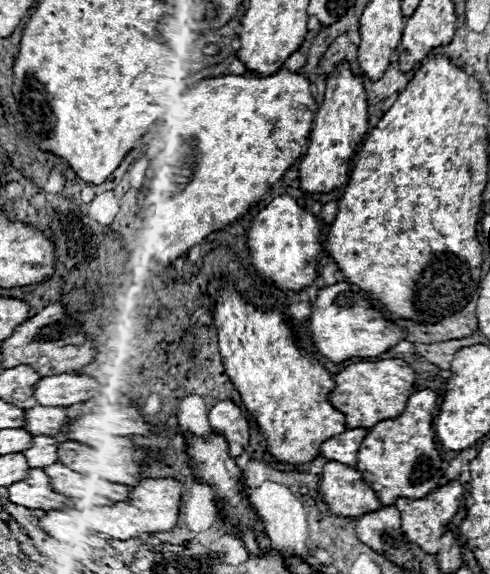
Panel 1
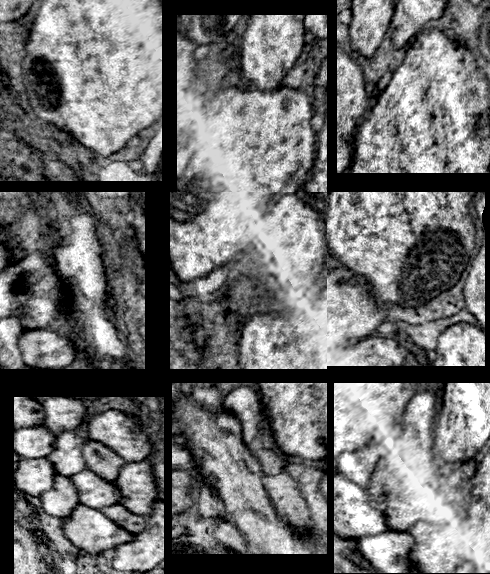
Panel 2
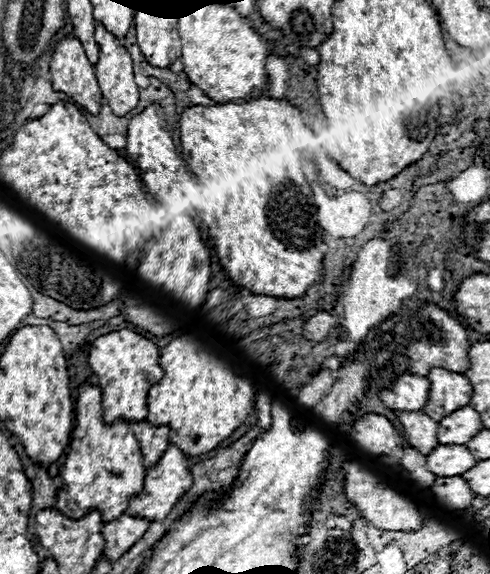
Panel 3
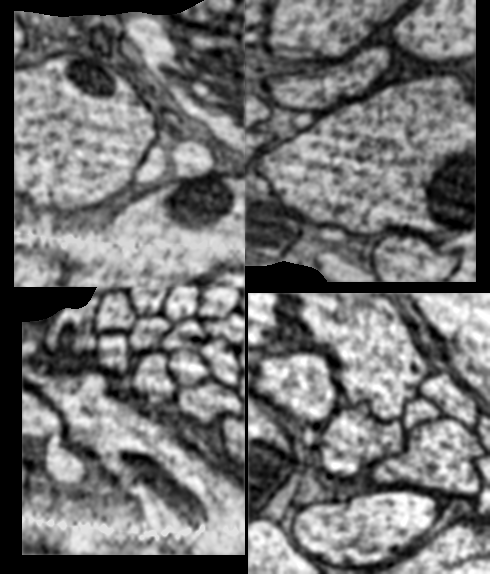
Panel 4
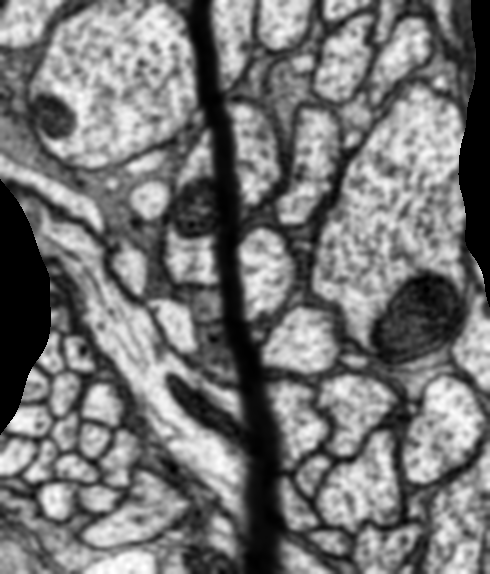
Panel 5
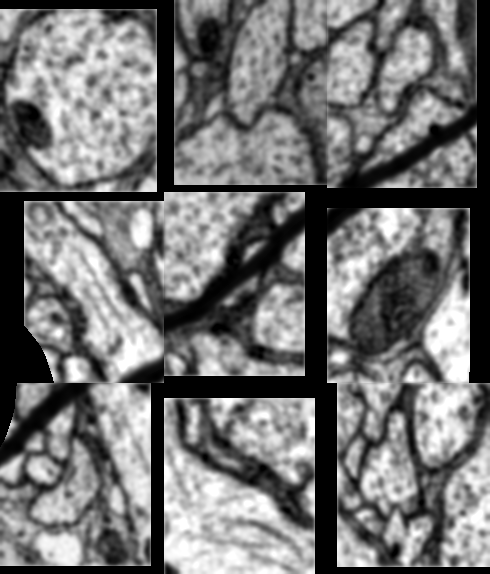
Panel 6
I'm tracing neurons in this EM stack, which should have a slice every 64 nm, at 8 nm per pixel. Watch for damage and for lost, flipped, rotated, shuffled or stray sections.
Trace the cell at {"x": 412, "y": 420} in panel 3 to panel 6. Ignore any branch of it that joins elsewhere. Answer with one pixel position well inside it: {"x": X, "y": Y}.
{"x": 35, "y": 396}

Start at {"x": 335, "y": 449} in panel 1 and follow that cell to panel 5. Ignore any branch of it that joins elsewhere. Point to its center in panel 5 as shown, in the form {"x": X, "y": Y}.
{"x": 308, "y": 478}

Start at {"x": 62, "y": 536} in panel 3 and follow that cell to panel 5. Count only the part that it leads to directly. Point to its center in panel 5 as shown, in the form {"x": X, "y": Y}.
{"x": 380, "y": 552}

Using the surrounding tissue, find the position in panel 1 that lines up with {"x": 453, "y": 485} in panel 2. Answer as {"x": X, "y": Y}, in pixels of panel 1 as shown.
{"x": 454, "y": 470}

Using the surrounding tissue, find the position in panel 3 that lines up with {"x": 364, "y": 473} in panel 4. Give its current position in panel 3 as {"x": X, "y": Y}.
{"x": 89, "y": 381}

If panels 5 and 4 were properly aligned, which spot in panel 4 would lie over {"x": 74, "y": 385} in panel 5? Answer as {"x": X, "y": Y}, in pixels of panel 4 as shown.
{"x": 141, "y": 337}

